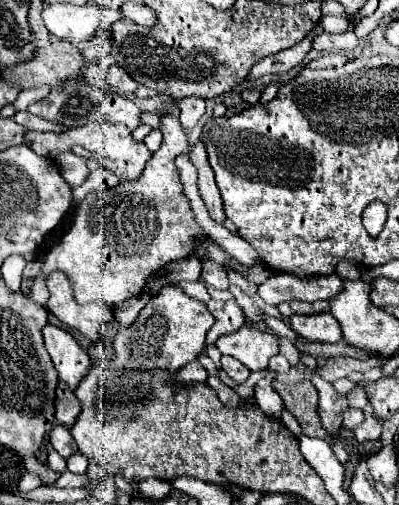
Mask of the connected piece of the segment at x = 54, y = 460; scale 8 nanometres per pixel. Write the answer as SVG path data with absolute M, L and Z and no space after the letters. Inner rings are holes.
M46 436L46 448L48 448L48 466L50 466L52 470L56 470L58 474L62 474L62 472L66 470L66 460L52 450L52 446L50 446L50 442L48 442L48 436Z

